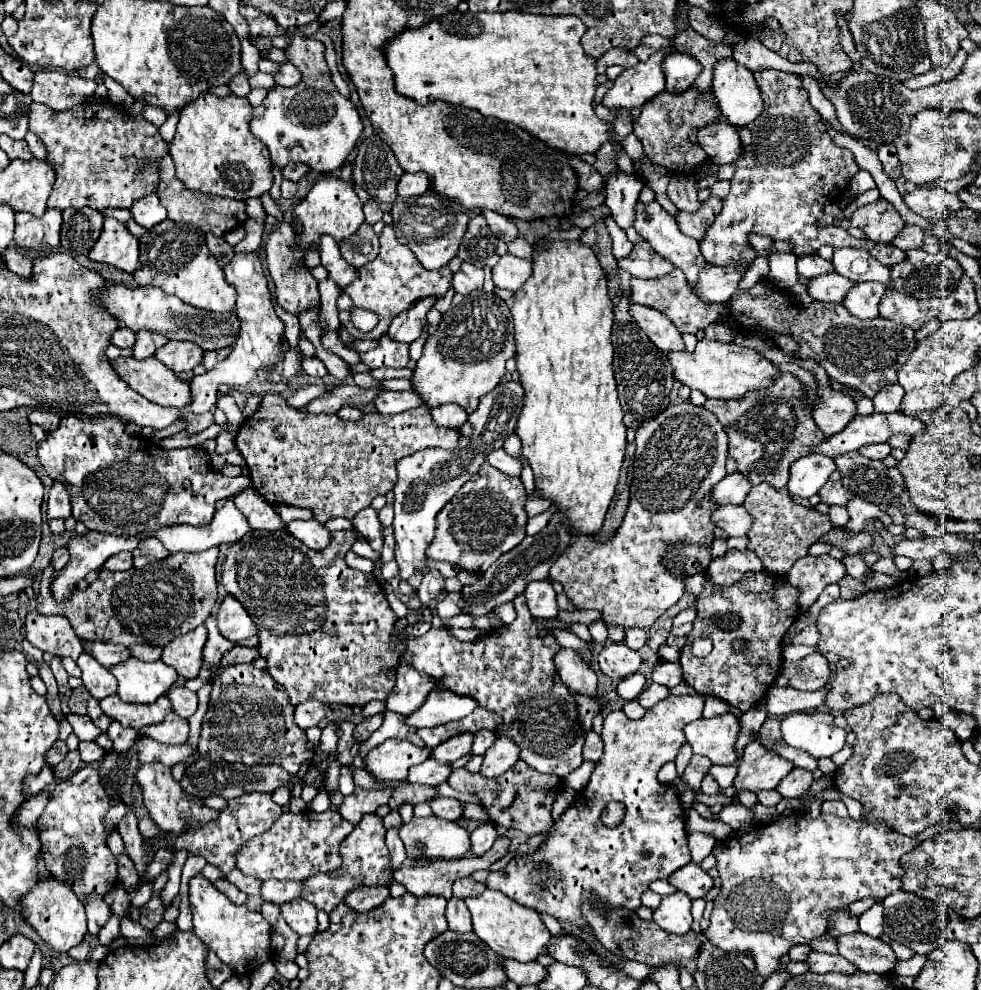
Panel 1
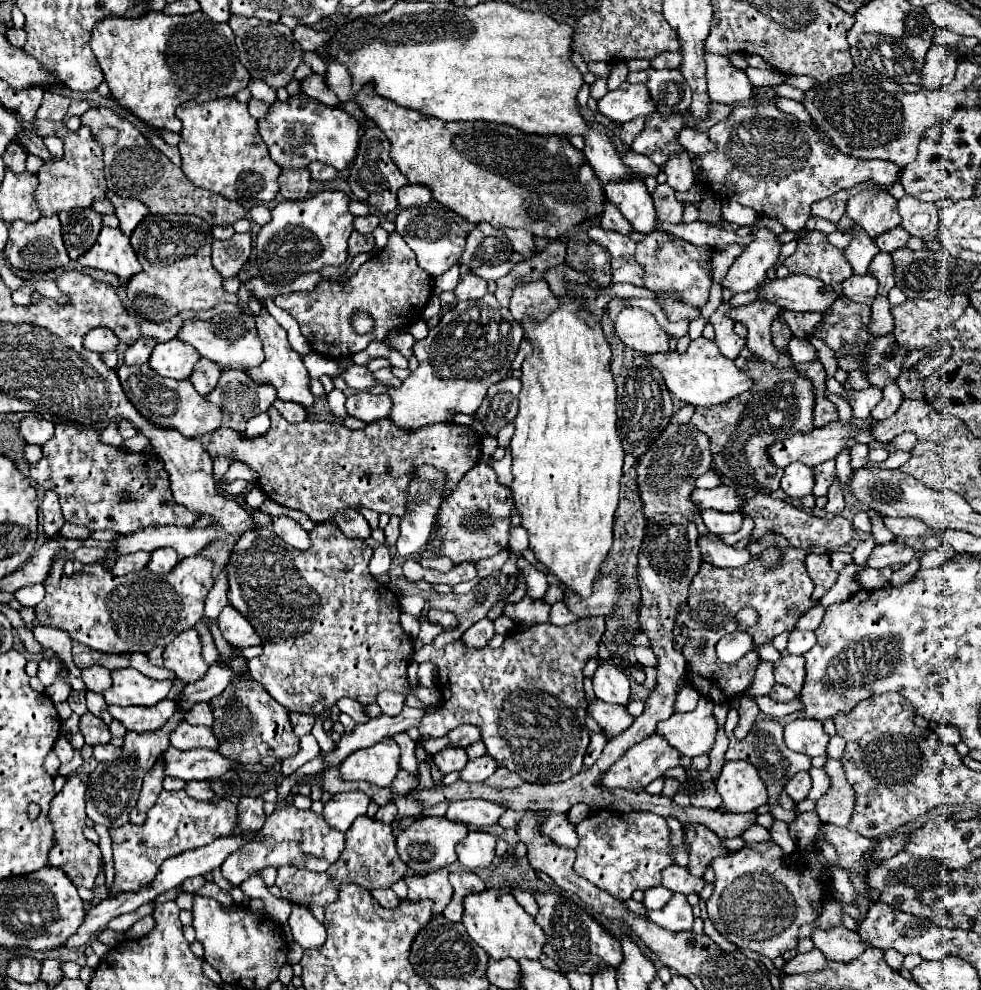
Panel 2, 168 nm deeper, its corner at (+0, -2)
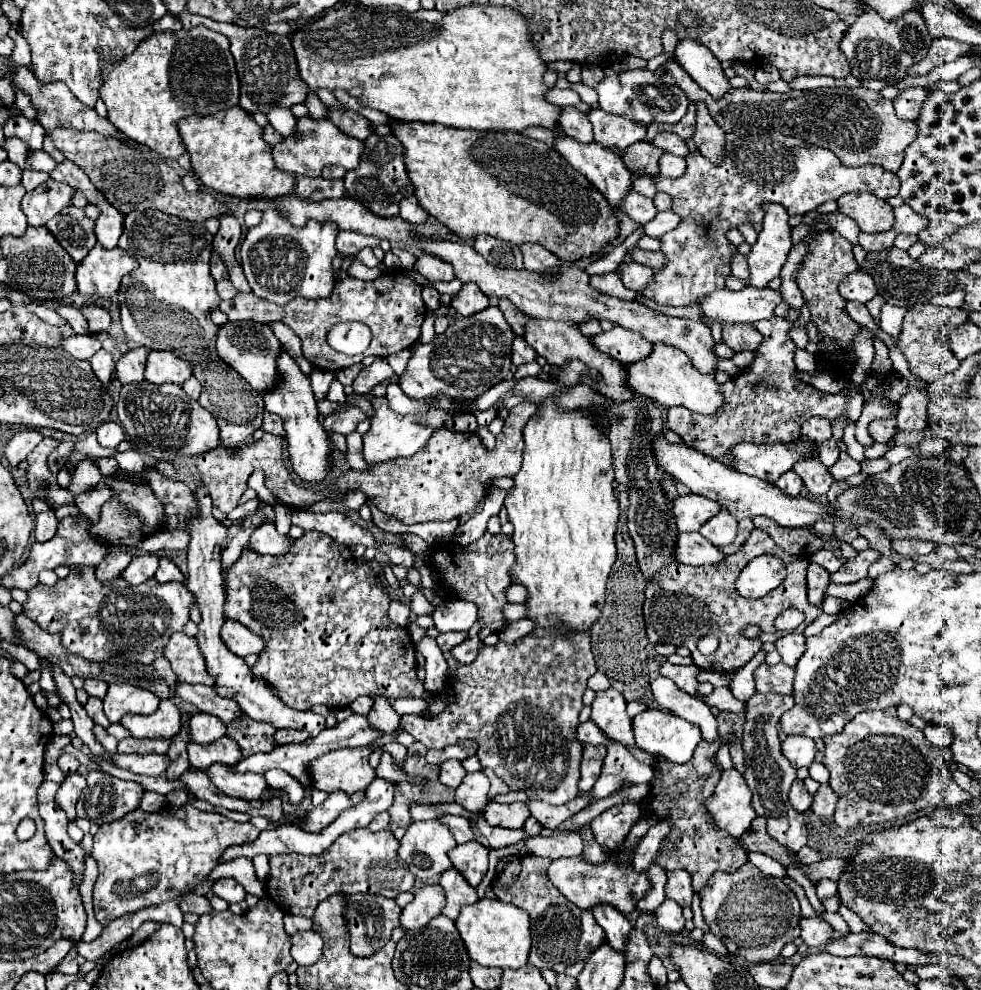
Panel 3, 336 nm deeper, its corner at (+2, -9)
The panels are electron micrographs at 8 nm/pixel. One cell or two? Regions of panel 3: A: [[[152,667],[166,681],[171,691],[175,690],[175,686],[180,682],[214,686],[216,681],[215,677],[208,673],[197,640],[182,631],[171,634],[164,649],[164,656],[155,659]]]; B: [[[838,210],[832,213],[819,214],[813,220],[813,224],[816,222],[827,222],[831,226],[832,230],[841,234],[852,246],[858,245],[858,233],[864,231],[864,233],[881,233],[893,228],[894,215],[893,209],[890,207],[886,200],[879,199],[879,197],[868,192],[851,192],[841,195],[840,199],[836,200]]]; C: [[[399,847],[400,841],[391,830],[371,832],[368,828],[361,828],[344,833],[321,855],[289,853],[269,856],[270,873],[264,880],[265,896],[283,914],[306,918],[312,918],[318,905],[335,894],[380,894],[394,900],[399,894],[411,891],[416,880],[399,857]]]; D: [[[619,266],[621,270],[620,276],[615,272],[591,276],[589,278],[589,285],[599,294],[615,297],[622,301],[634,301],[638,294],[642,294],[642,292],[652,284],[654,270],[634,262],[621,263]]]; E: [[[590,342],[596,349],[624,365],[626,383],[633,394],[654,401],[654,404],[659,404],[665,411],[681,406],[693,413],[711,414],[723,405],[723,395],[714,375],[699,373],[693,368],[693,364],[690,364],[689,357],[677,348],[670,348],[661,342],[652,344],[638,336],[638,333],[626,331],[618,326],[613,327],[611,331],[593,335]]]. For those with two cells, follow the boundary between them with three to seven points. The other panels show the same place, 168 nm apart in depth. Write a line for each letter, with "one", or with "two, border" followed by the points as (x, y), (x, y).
A: two, border (165, 656), (172, 669), (179, 682)
B: two, border (837, 210), (850, 216), (860, 230)
C: one
D: two, border (620, 276), (621, 283), (637, 294)
E: two, border (653, 344), (651, 351), (646, 356), (629, 363), (625, 367)

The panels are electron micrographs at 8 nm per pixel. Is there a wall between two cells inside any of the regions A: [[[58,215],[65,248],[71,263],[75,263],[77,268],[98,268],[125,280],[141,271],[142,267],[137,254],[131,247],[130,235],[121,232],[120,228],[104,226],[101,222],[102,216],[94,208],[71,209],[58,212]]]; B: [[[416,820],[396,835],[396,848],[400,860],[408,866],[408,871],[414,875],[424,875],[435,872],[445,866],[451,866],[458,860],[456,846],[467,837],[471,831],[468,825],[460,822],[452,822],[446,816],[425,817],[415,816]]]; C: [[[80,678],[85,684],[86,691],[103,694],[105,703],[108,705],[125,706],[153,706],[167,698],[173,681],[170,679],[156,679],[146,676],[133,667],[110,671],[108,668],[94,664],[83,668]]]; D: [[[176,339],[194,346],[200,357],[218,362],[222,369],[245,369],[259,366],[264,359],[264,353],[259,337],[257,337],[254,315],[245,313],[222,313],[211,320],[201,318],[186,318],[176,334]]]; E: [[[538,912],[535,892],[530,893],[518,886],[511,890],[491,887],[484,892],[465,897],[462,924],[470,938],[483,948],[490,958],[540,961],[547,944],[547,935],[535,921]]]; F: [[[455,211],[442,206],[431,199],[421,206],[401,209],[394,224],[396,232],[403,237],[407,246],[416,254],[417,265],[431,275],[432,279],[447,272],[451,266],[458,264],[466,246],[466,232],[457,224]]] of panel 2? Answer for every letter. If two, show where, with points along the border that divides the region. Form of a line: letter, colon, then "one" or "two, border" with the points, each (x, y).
A: two, border (103, 225), (94, 243), (75, 262)
B: one
C: two, border (111, 671), (110, 678), (112, 683), (102, 693)
D: one
E: two, border (511, 890), (514, 899), (534, 917)
F: one

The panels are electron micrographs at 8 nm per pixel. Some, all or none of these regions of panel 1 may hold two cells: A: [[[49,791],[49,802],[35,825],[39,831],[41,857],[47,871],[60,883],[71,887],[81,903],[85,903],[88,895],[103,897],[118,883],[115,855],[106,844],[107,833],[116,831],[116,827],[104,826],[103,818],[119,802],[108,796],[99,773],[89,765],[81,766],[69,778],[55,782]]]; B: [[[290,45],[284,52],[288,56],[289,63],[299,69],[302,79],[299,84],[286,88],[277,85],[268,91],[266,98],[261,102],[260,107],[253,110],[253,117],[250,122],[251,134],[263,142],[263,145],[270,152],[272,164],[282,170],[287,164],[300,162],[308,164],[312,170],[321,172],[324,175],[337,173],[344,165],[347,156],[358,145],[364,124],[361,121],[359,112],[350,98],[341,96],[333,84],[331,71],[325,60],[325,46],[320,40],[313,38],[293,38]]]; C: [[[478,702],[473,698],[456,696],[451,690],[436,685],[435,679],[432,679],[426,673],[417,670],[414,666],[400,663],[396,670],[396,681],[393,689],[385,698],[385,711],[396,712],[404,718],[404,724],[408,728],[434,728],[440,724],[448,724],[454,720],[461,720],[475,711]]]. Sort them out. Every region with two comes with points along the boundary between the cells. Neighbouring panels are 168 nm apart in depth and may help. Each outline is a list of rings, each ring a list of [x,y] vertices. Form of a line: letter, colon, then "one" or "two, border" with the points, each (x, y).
A: one
B: one
C: two, border (436, 687), (430, 690), (417, 709), (405, 716)

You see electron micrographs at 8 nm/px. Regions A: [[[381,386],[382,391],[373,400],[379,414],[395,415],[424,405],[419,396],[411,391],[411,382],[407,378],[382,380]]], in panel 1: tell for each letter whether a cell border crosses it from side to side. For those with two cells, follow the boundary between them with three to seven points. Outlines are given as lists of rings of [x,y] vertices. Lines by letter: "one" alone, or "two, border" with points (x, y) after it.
A: two, border (383, 388), (397, 390), (410, 391)

